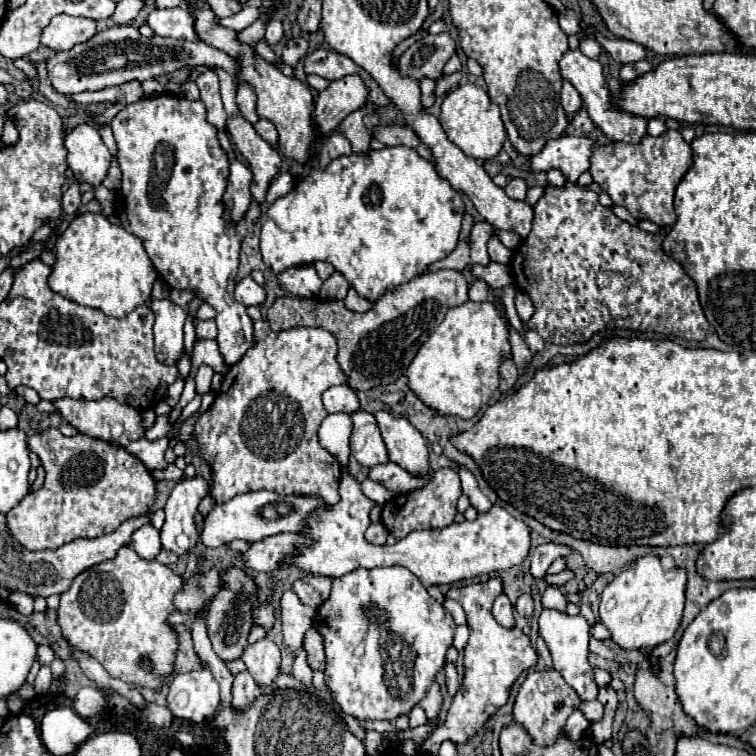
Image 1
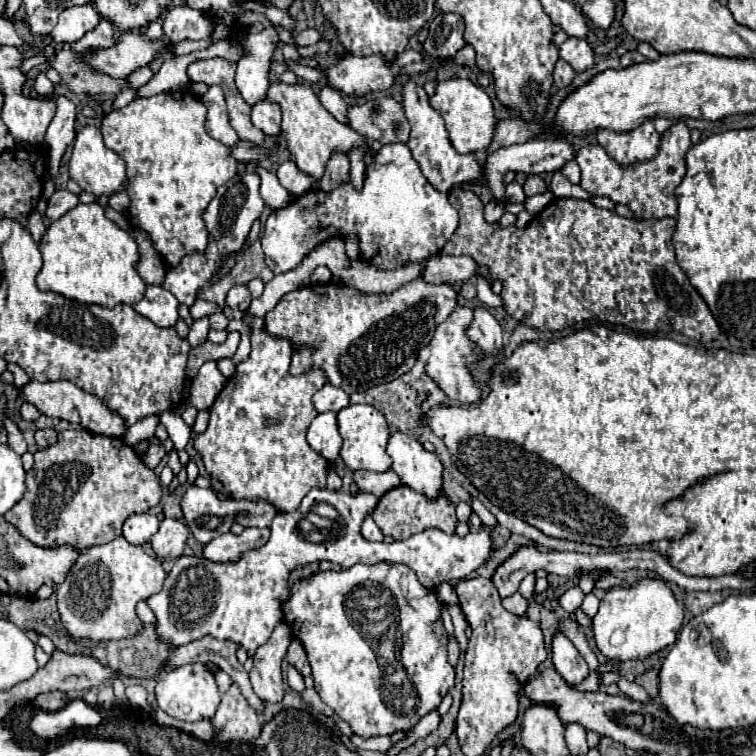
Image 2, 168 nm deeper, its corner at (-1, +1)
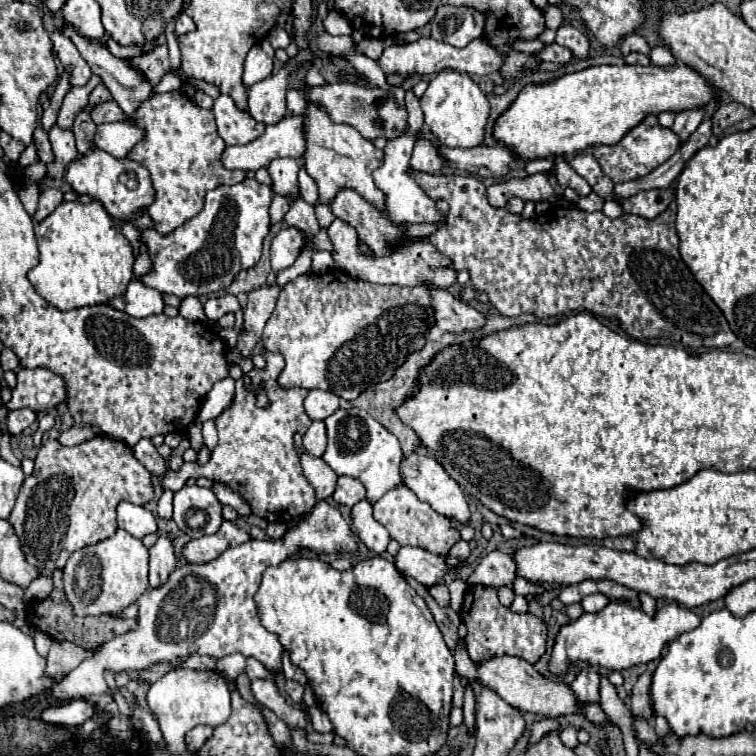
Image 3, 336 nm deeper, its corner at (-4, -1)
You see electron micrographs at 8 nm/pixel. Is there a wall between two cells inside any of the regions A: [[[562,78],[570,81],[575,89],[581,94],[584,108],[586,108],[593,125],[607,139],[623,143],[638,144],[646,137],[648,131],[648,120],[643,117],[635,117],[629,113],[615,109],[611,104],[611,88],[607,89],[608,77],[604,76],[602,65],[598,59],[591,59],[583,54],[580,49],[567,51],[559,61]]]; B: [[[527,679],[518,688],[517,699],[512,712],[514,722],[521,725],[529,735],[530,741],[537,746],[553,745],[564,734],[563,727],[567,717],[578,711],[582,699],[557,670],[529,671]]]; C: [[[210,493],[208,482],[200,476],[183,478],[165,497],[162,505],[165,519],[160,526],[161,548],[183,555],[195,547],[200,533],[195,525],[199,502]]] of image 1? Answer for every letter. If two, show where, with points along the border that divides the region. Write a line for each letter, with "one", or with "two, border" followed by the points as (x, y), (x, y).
A: one
B: one
C: one

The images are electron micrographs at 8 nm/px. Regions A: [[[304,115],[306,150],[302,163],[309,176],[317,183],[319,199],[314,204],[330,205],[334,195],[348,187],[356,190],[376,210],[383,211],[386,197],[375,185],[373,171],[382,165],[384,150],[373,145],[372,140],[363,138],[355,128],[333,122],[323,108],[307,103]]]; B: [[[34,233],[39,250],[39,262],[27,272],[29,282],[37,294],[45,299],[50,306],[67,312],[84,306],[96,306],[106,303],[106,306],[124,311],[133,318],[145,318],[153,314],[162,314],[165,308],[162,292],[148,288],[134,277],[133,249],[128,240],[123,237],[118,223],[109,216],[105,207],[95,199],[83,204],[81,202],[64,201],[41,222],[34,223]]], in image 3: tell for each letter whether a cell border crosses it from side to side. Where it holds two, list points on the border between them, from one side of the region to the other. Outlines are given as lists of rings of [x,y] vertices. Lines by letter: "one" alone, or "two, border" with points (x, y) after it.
A: one
B: two, border (134, 278), (125, 287), (123, 293), (111, 297), (105, 302)

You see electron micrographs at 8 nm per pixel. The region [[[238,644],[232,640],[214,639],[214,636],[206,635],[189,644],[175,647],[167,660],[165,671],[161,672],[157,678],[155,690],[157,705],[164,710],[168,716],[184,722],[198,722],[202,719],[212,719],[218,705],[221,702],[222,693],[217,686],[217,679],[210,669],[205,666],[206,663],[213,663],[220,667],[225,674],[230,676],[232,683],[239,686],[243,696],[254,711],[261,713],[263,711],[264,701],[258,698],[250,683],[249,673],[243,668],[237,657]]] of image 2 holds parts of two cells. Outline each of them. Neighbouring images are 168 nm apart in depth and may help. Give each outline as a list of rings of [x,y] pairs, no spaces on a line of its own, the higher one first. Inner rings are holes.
[[[206,635],[189,644],[175,647],[167,660],[165,671],[174,671],[174,668],[182,667],[183,664],[196,663],[206,665],[213,663],[220,667],[225,674],[230,676],[232,683],[239,686],[243,696],[254,711],[263,711],[264,701],[258,698],[250,683],[249,673],[243,668],[237,657],[238,644],[232,640],[214,639],[214,636]]]
[[[199,662],[183,664],[182,667],[174,668],[174,671],[163,671],[157,678],[155,690],[157,705],[168,716],[184,722],[212,719],[220,705],[222,695],[217,681],[210,669]]]

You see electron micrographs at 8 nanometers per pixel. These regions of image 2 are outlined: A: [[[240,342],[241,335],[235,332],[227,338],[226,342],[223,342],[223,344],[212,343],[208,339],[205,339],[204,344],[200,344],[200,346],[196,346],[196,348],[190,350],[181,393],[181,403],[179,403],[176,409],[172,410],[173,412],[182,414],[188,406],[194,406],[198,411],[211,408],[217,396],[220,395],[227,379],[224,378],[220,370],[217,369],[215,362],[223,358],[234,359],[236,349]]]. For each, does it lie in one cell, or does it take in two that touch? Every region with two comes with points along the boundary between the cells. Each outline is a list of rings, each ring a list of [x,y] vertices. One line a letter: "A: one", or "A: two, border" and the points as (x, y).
A: two, border (215, 361), (206, 361), (192, 378), (189, 393), (191, 405)

